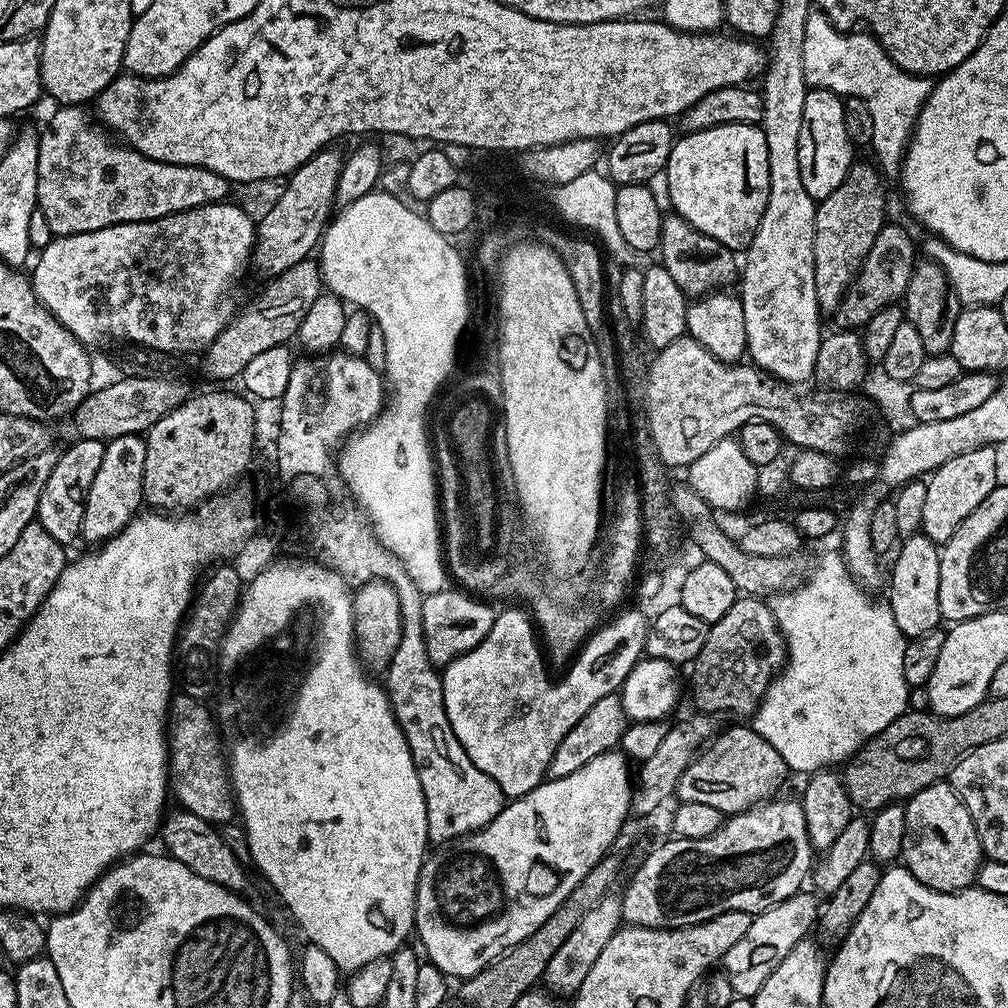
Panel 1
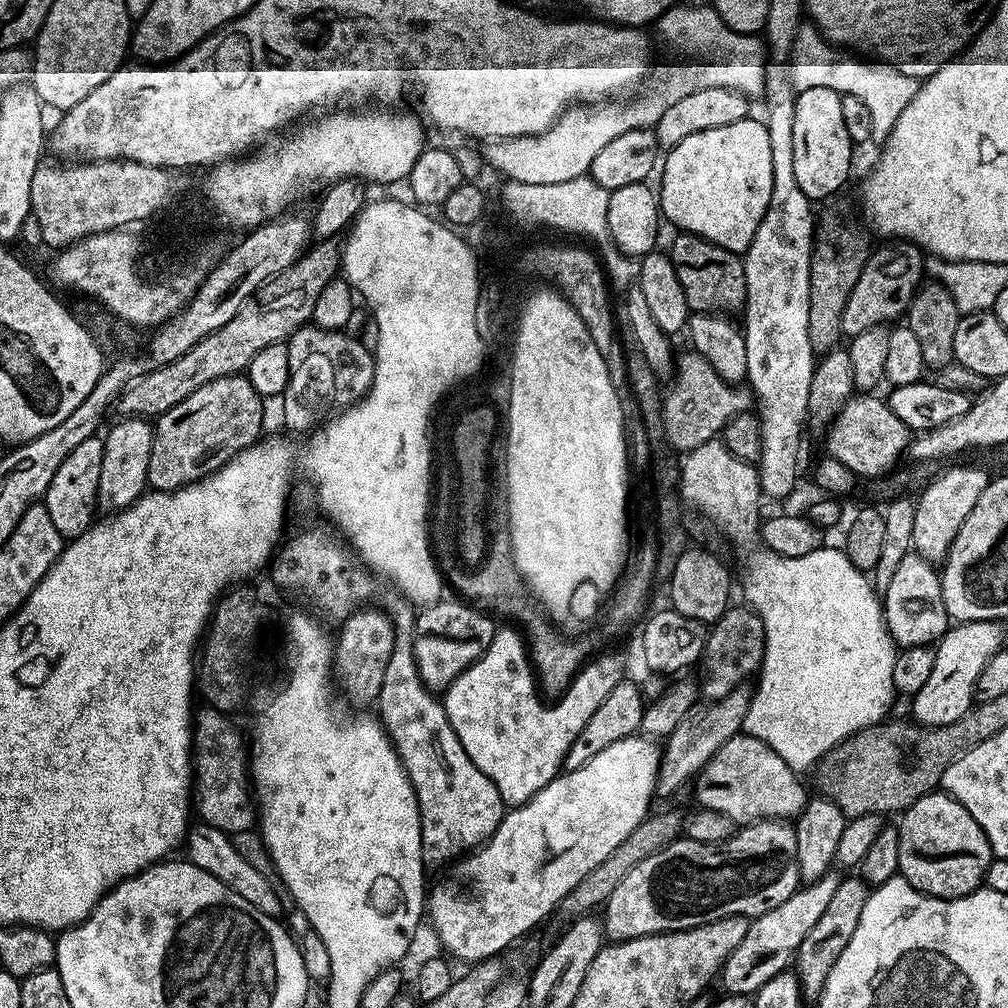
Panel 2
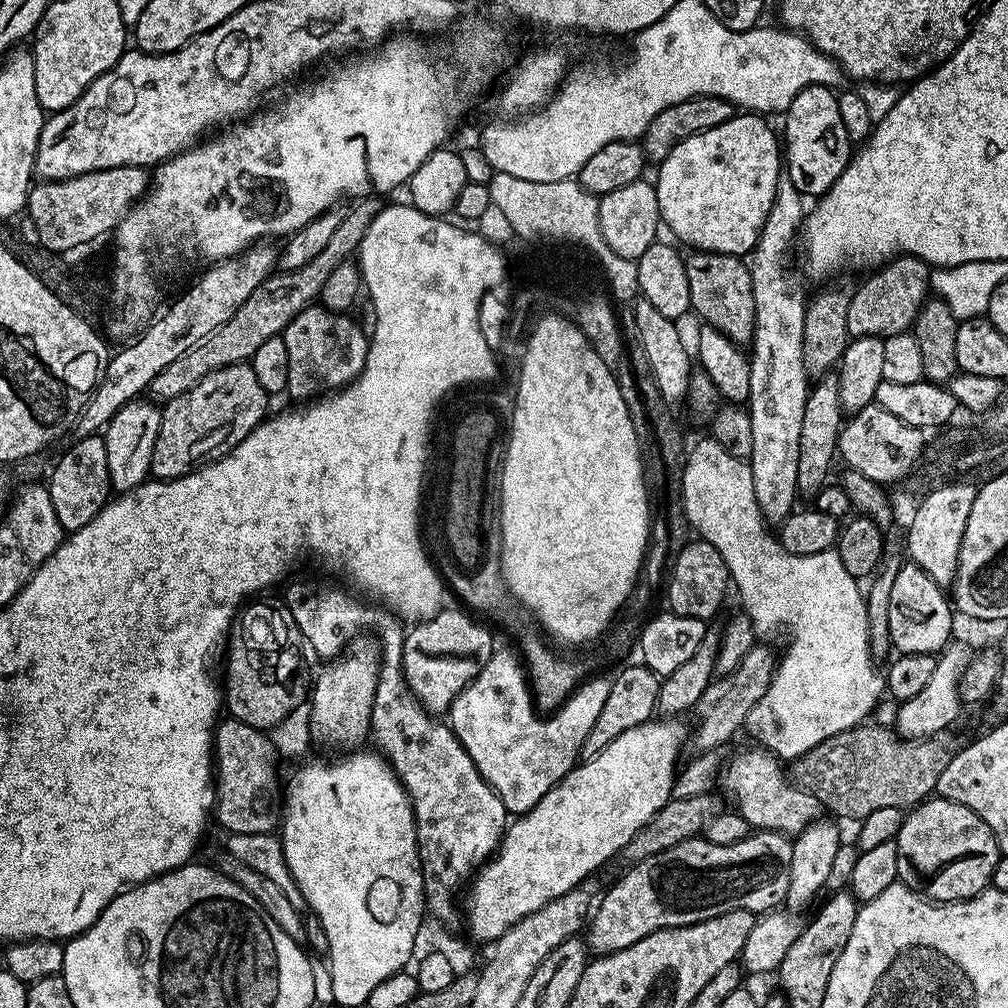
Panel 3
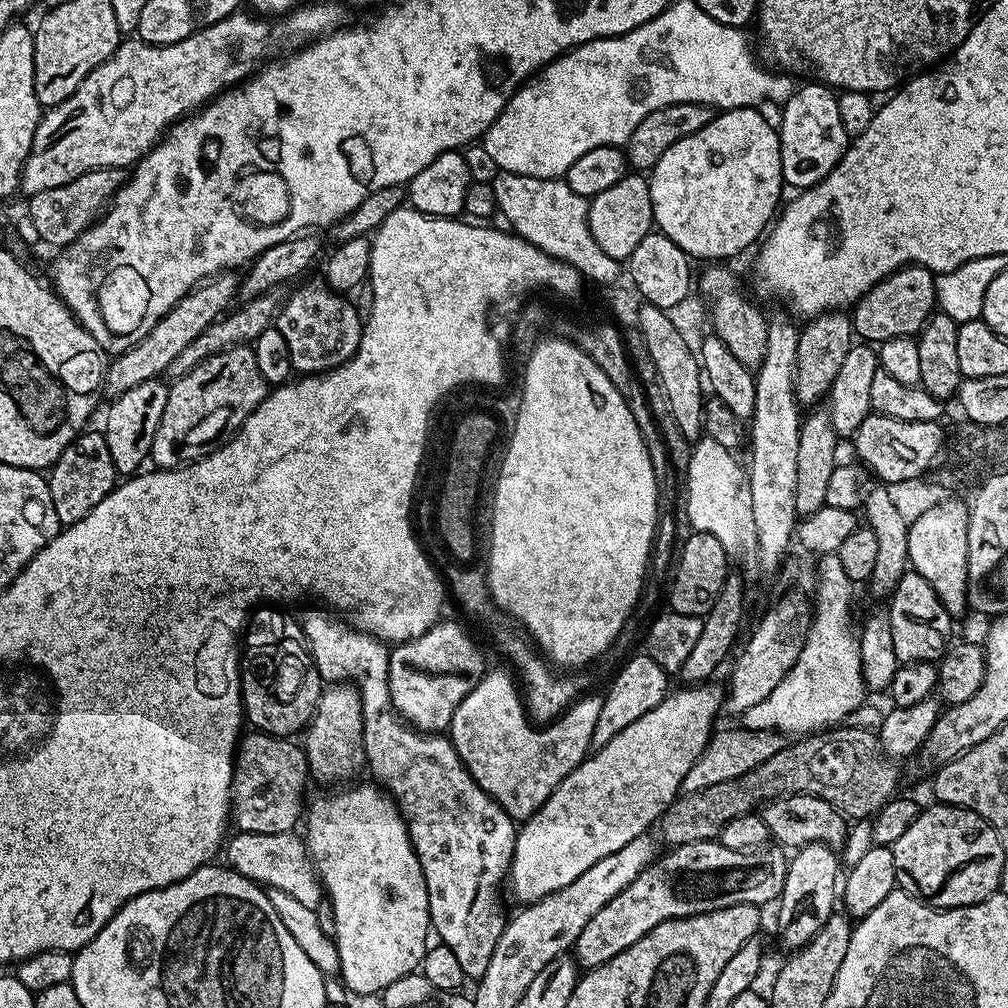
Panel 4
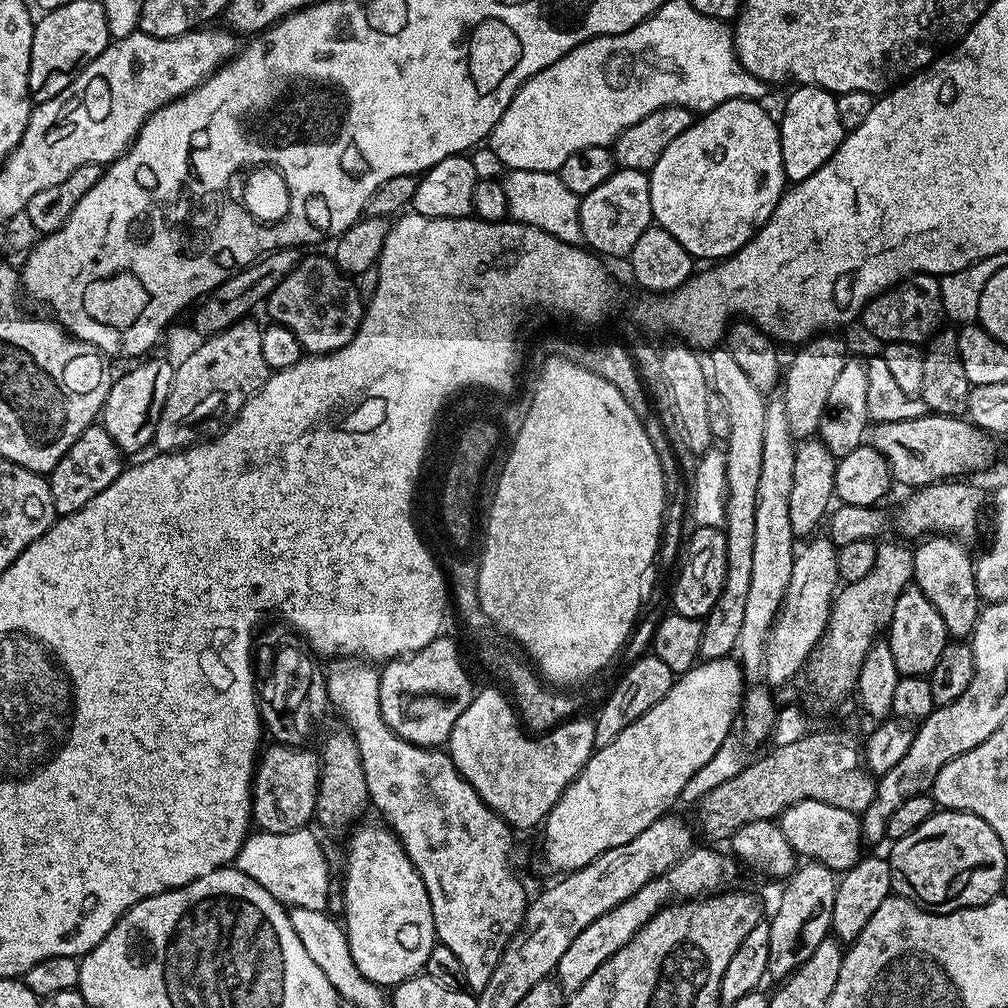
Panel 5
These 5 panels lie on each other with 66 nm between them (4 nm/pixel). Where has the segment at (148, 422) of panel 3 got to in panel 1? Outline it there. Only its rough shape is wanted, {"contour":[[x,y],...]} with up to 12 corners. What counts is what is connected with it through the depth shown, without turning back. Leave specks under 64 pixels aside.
{"contour":[[144,442],[105,443],[79,539],[99,546],[145,503]]}

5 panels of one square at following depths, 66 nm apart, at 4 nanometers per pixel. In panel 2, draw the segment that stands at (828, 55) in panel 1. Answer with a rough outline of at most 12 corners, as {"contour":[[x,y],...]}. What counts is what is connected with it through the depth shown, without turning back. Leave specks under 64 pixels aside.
{"contour":[[796,37],[791,75],[859,98],[887,140],[921,81],[892,64]]}

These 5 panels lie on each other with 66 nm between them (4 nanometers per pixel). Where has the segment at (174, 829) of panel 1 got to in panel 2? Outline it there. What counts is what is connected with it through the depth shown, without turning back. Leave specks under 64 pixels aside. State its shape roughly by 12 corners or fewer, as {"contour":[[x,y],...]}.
{"contour":[[196,822],[188,829],[191,864],[222,886],[281,915],[272,885],[233,846],[229,833]]}

